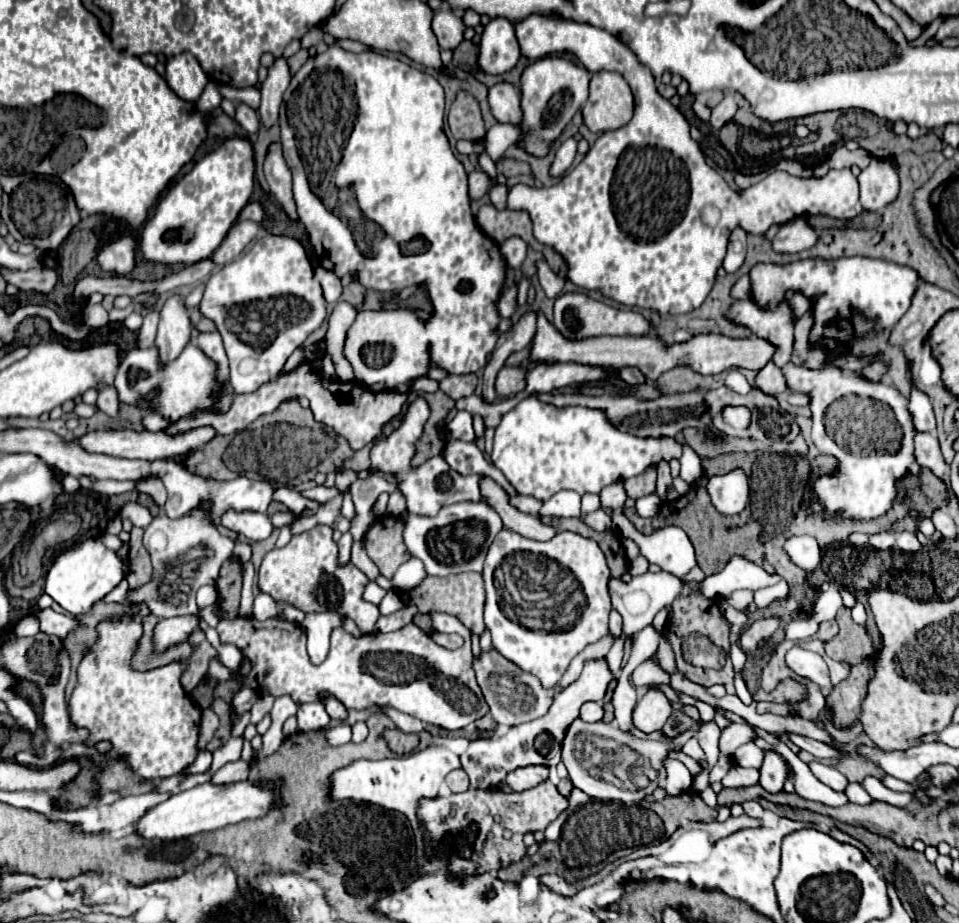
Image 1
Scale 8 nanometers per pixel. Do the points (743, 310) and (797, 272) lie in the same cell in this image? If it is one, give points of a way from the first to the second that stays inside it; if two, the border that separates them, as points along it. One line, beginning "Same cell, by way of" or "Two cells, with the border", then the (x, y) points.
Two cells, with the border (751, 298), (755, 300), (755, 302), (759, 304), (760, 307), (769, 307), (772, 309), (775, 308), (777, 304), (782, 303), (782, 301), (787, 298)

